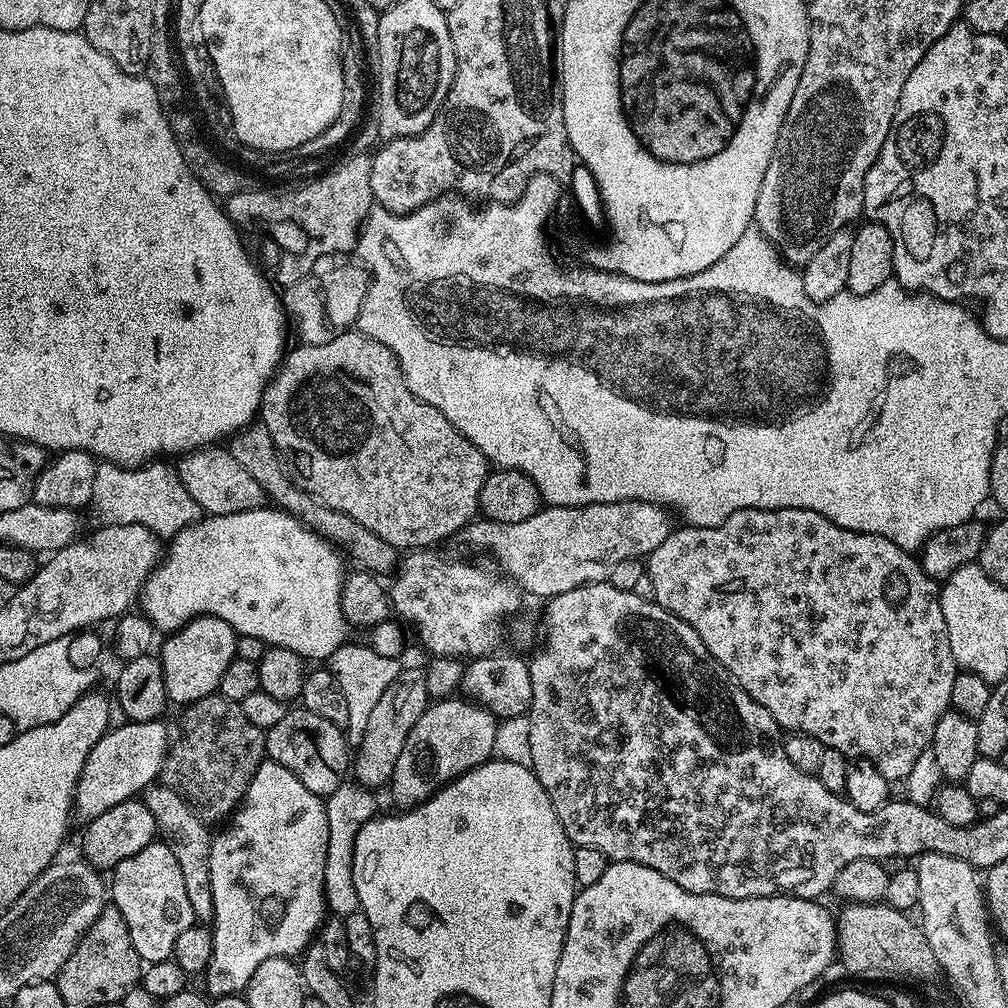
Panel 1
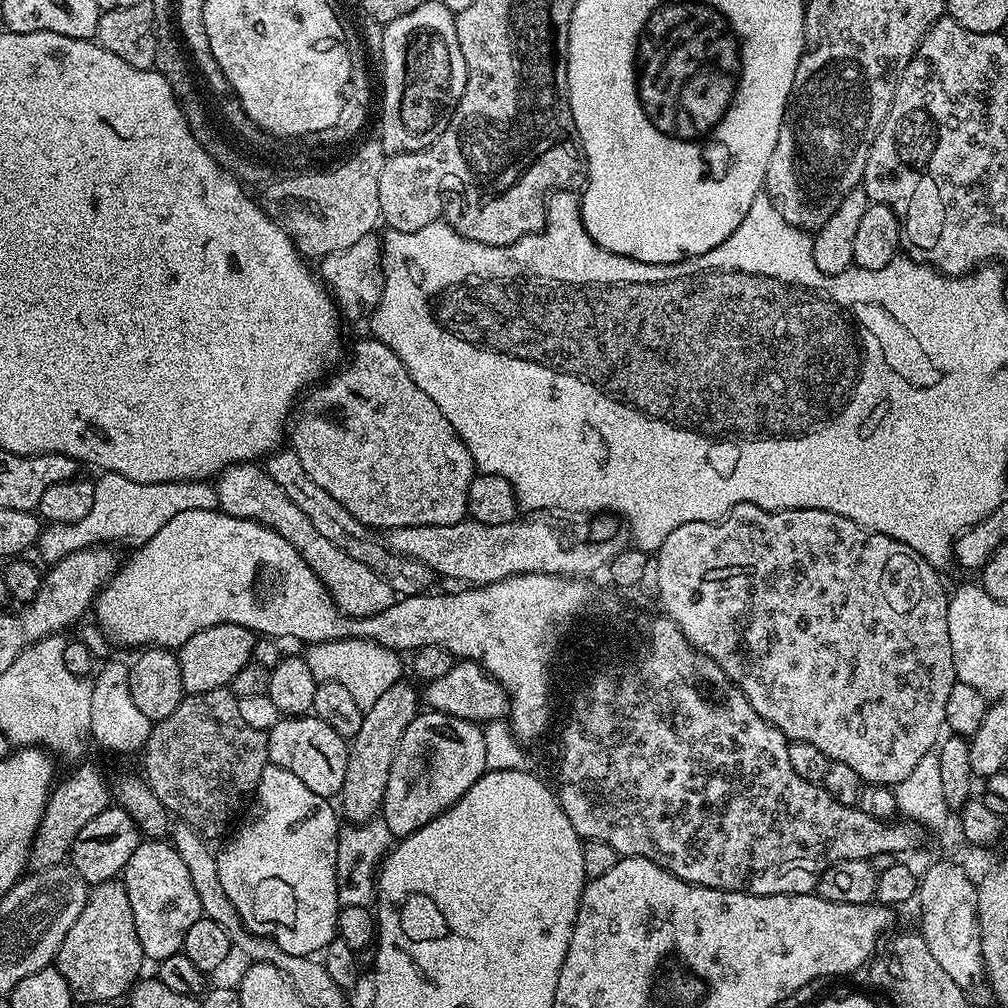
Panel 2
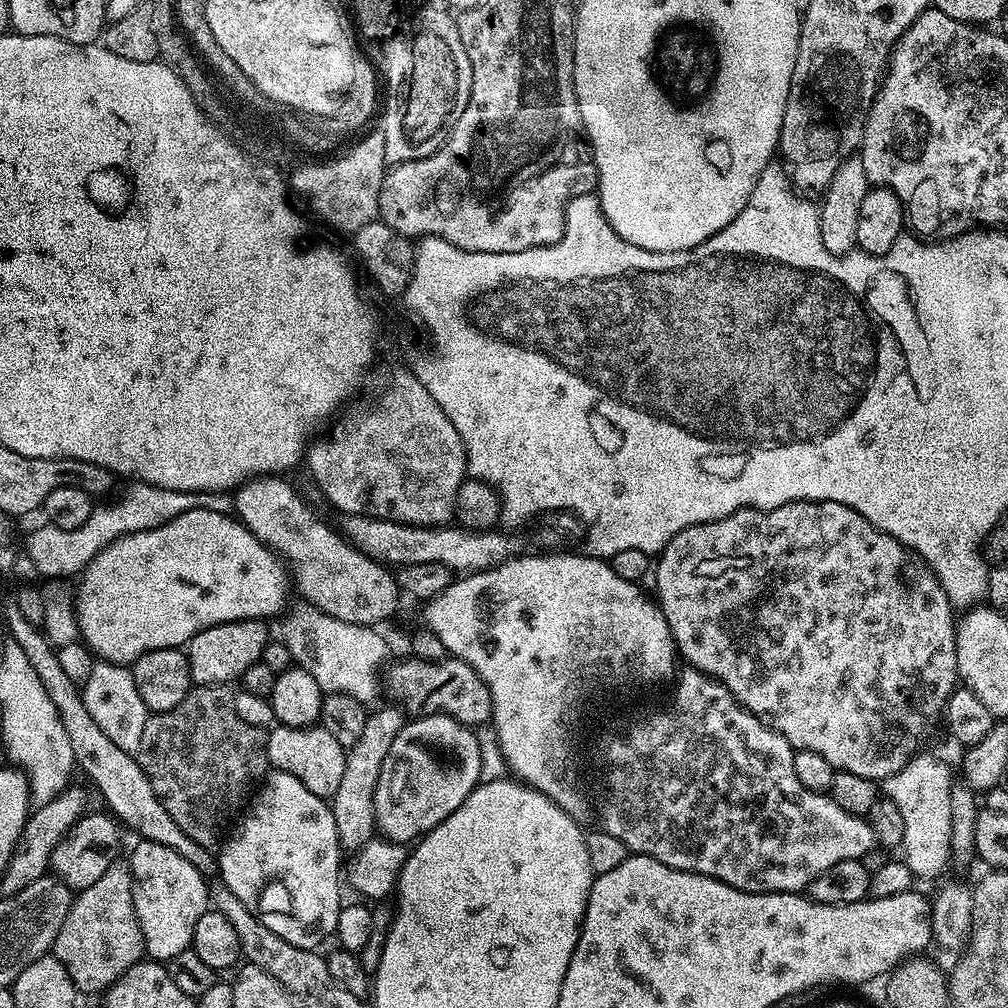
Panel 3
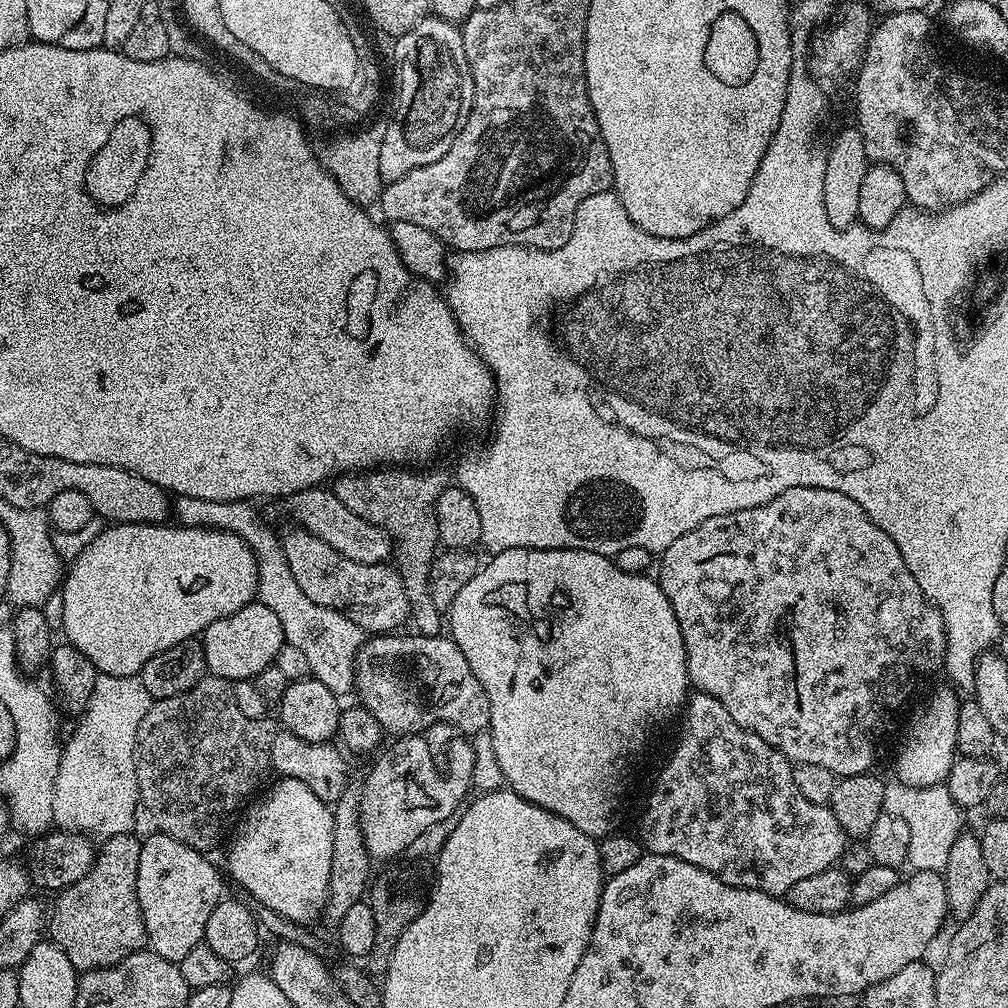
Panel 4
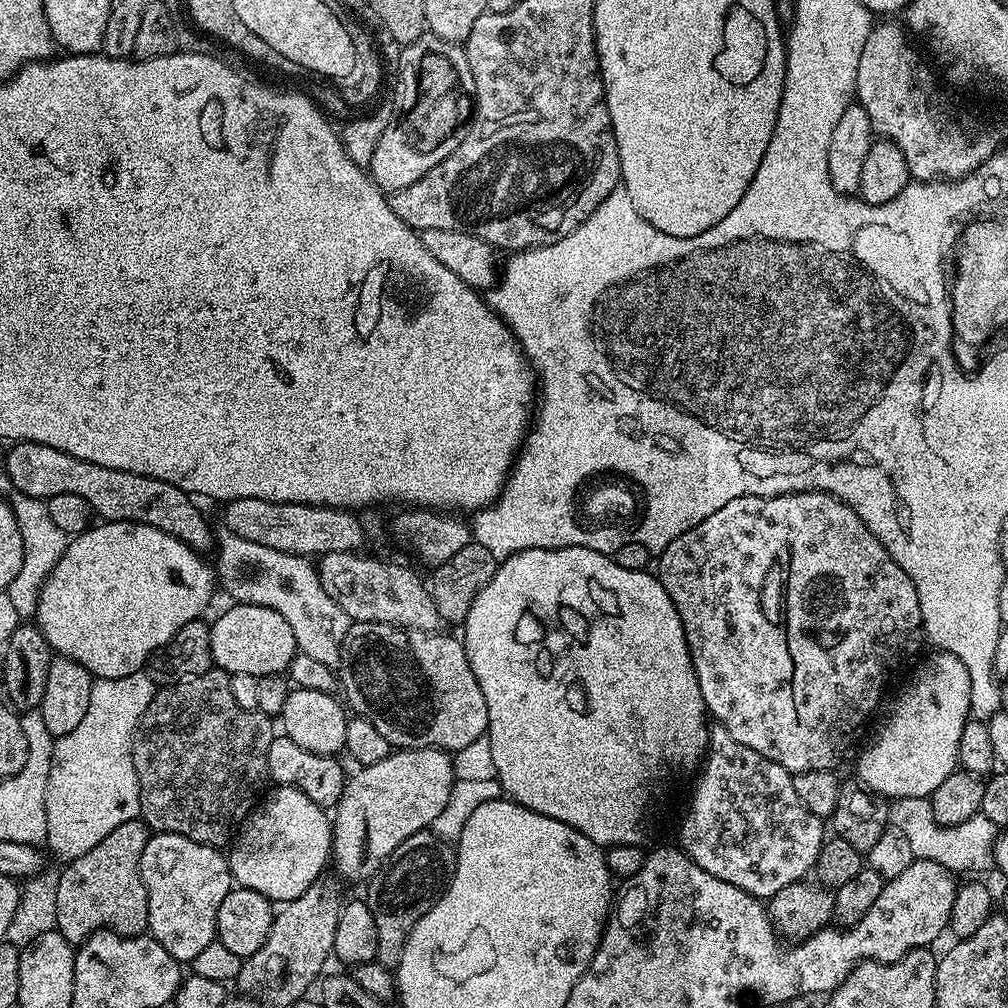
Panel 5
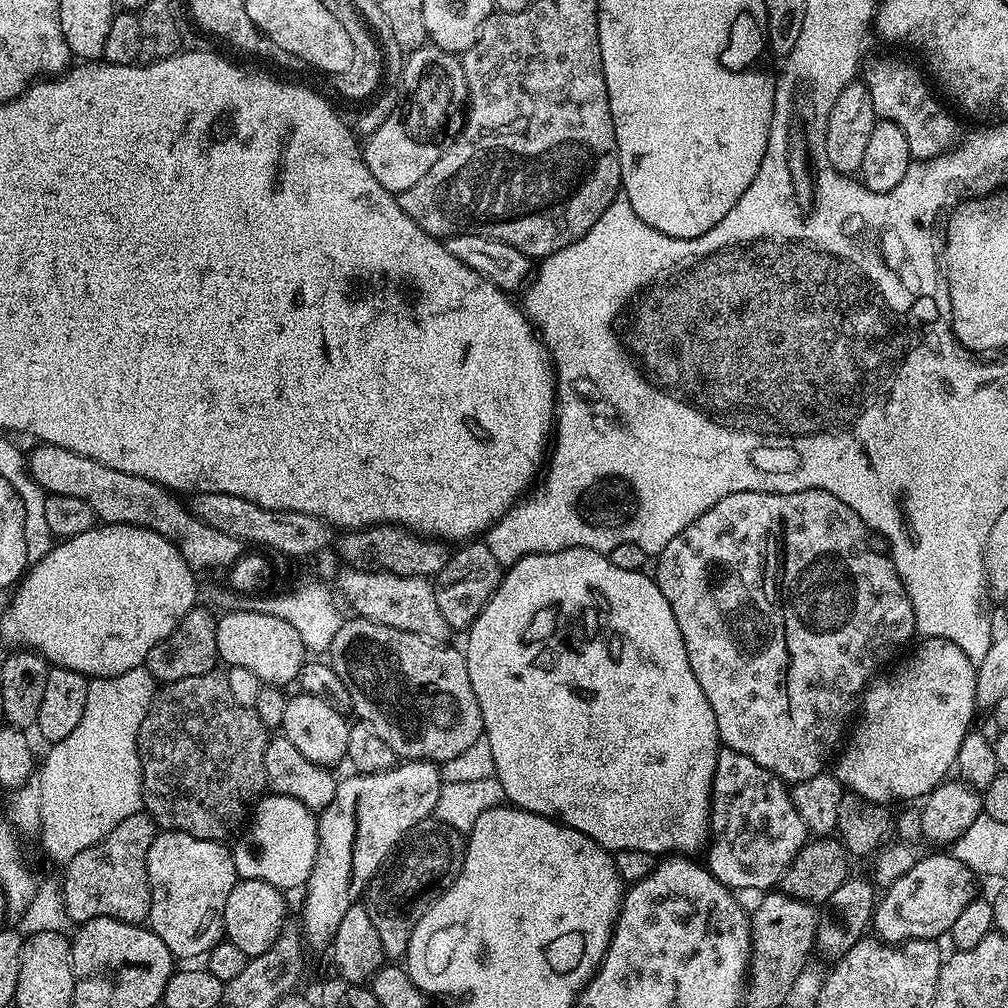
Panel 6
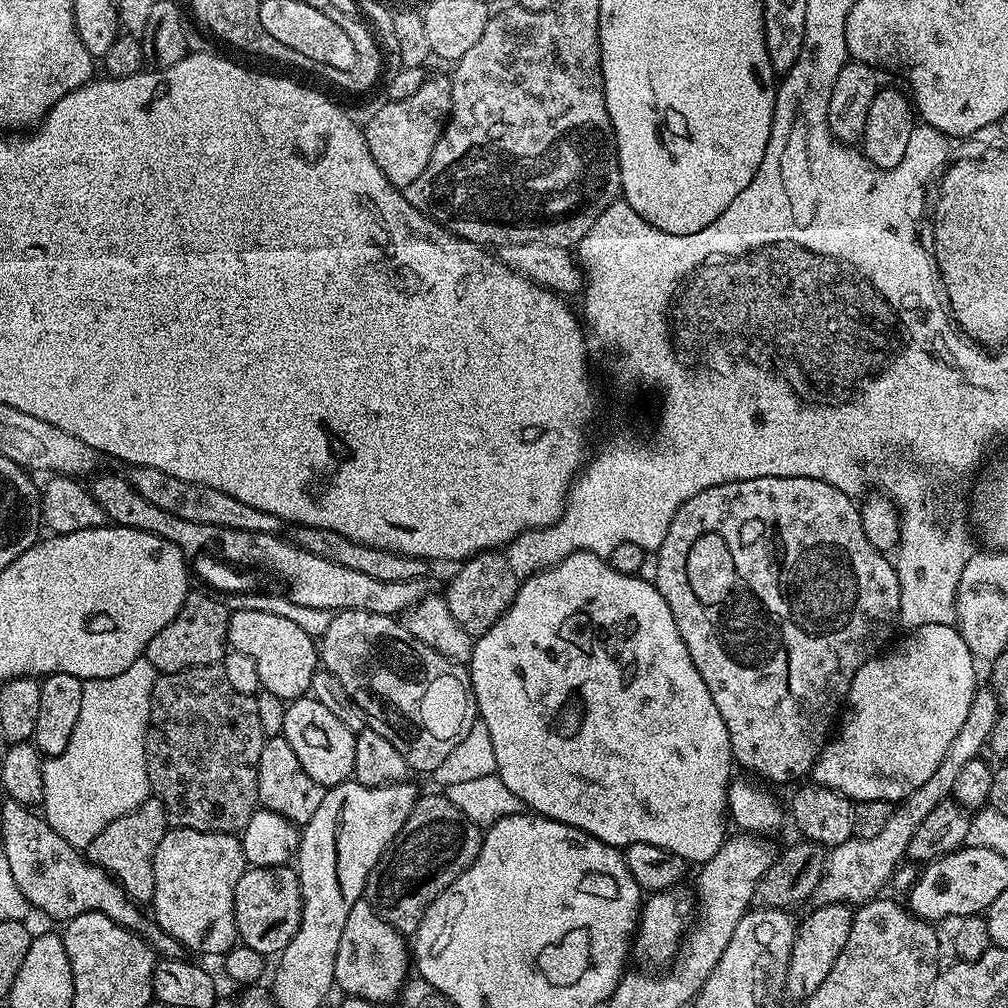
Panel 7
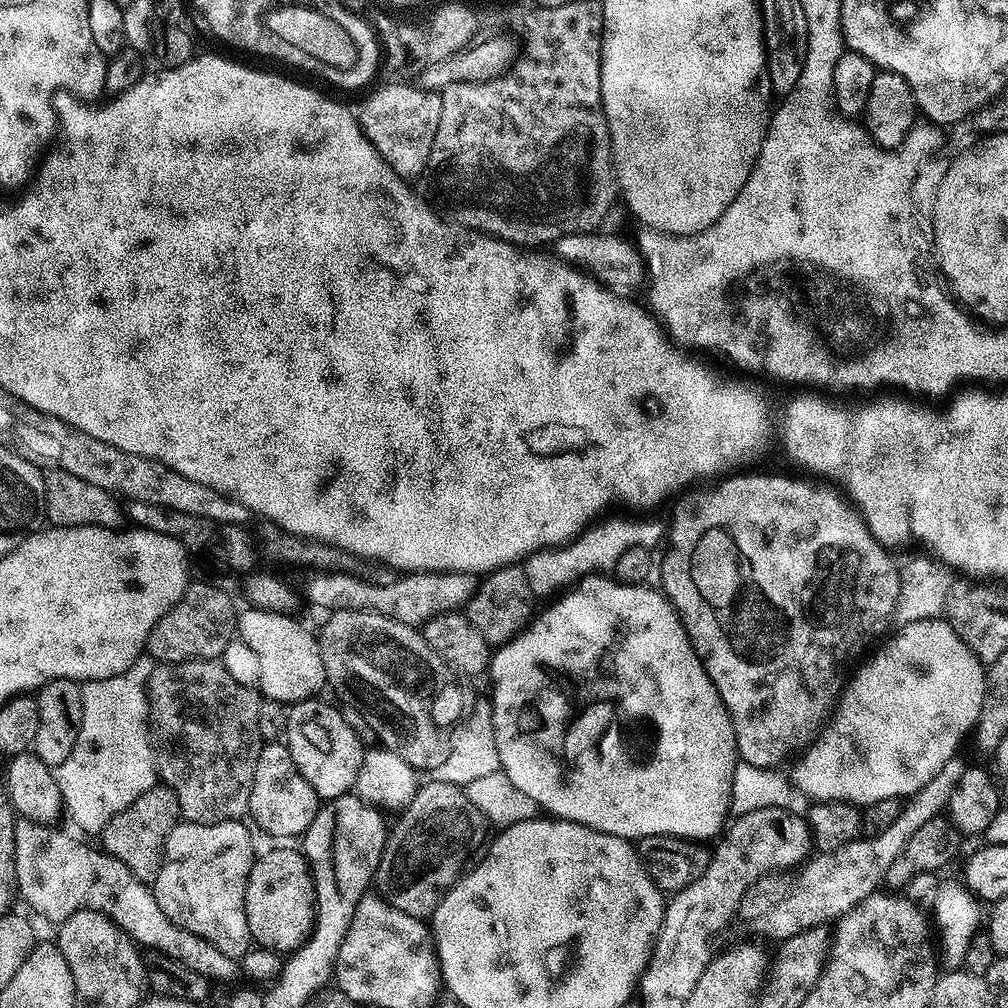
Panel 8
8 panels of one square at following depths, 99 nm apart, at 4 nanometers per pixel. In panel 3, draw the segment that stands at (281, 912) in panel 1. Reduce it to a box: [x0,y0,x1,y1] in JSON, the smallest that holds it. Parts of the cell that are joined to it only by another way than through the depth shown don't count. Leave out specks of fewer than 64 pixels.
[218,770,342,949]

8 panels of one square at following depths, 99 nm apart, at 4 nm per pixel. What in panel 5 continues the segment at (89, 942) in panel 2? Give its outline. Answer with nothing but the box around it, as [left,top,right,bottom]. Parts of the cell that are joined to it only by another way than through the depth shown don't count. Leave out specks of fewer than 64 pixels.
[55,819,150,945]

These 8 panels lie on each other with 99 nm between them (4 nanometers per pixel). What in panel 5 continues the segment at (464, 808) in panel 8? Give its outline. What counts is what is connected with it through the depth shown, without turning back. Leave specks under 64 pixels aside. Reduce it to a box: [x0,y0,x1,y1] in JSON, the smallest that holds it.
[366,830,456,970]

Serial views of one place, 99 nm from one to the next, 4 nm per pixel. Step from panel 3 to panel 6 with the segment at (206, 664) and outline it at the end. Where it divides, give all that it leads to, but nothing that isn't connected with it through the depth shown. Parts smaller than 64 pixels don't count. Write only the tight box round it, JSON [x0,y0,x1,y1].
[217,612,306,686]

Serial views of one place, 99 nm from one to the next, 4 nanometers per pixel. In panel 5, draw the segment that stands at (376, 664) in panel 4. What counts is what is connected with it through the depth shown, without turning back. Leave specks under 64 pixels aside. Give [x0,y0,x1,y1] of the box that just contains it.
[338,622,487,754]

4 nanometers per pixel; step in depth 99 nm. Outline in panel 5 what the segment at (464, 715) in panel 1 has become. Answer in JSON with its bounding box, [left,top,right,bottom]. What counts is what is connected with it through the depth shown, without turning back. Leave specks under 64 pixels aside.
[331,748,457,881]

